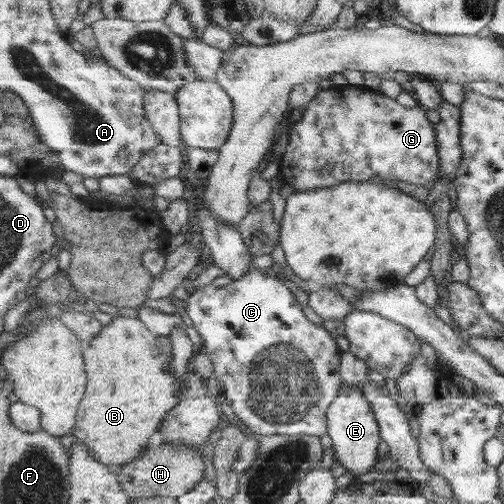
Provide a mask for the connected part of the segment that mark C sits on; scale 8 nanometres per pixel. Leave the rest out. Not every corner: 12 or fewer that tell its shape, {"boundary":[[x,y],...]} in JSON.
{"boundary":[[258,268],[185,308],[237,418],[328,434],[342,351]]}

